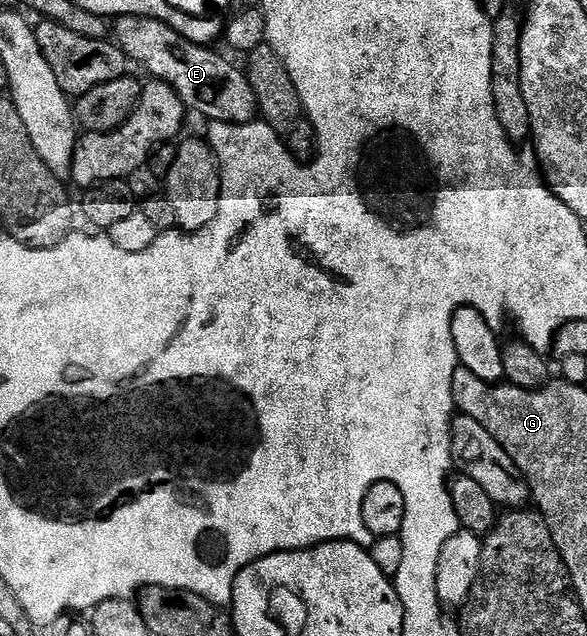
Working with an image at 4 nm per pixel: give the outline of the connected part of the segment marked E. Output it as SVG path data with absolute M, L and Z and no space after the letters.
M144 17L116 18L111 33L134 66L142 65L150 78L170 85L186 110L194 109L199 116L206 117L206 122L248 125L258 116L257 100L248 76L242 70L240 73L227 58L212 53L212 48L191 43L171 26Z

